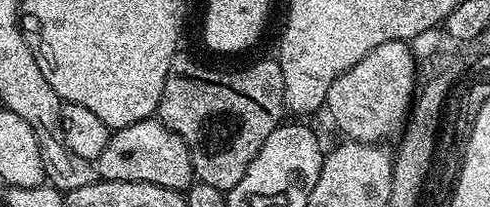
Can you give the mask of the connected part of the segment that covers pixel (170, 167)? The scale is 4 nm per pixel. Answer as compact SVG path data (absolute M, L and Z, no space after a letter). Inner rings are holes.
M158 119L129 123L114 130L109 143L105 143L105 151L101 151L99 156L97 173L104 181L141 179L145 183L161 183L161 187L173 187L180 191L190 189L196 180L185 143Z

